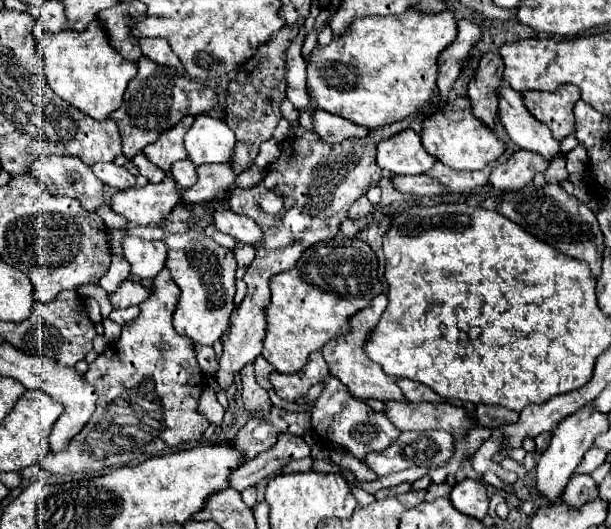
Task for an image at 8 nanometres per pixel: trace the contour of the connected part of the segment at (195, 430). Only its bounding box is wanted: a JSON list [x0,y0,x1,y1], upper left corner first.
[40,268,210,474]

